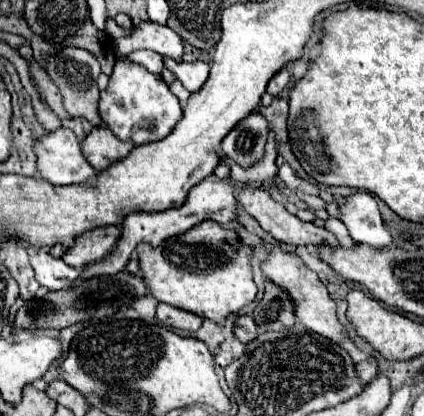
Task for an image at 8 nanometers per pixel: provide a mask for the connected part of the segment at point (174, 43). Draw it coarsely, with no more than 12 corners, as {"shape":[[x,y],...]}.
{"shape":[[155,22],[115,40],[117,56],[149,48],[179,60],[185,40]]}

